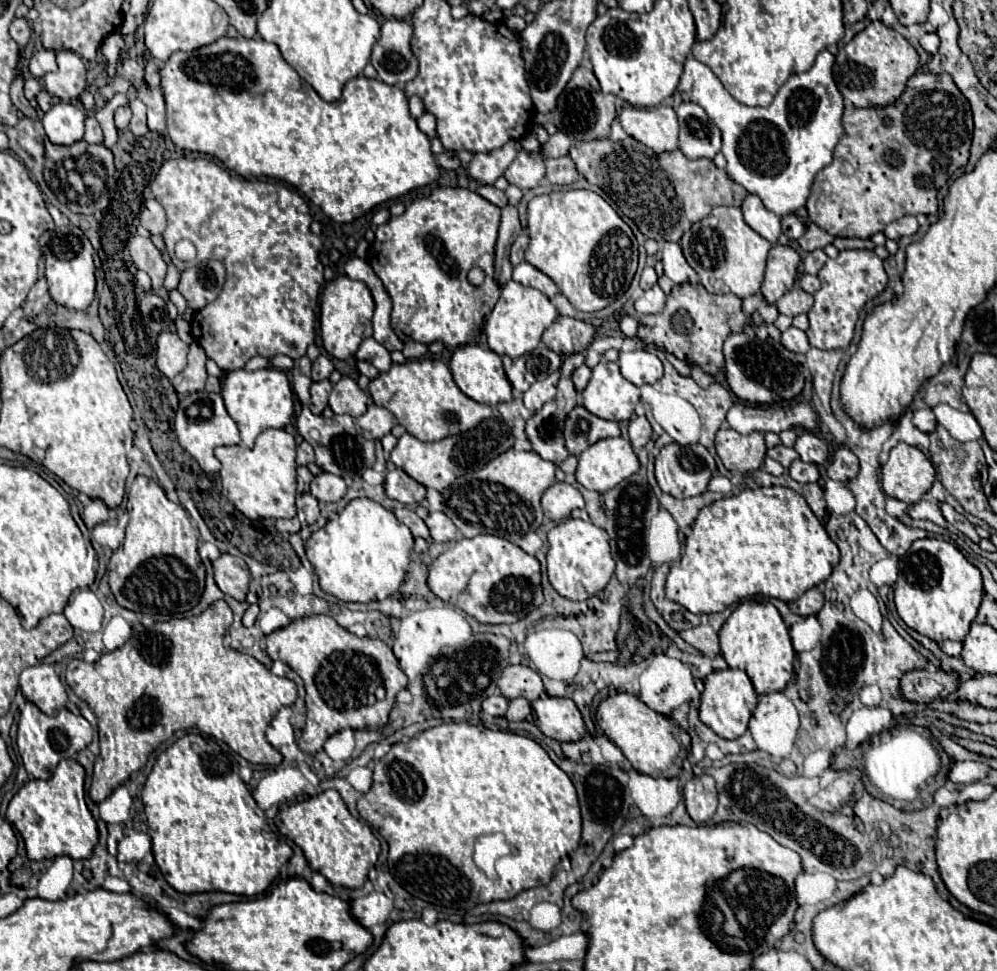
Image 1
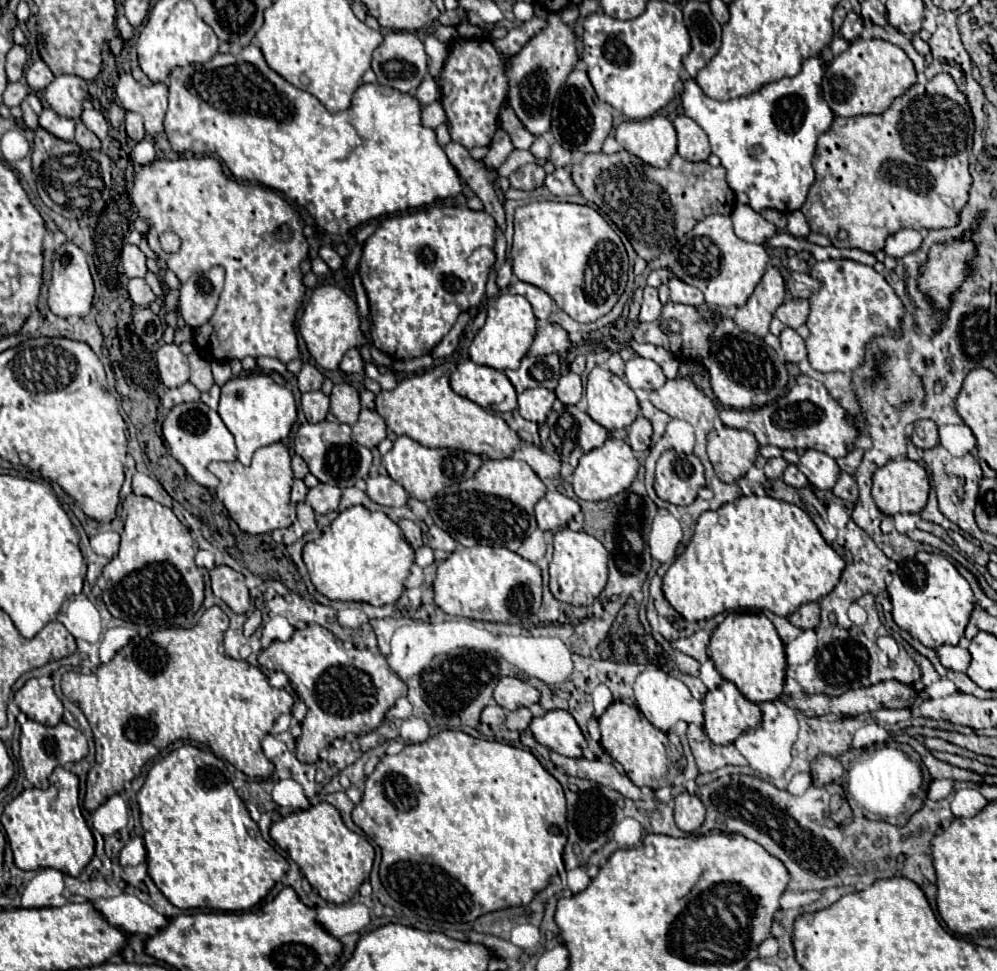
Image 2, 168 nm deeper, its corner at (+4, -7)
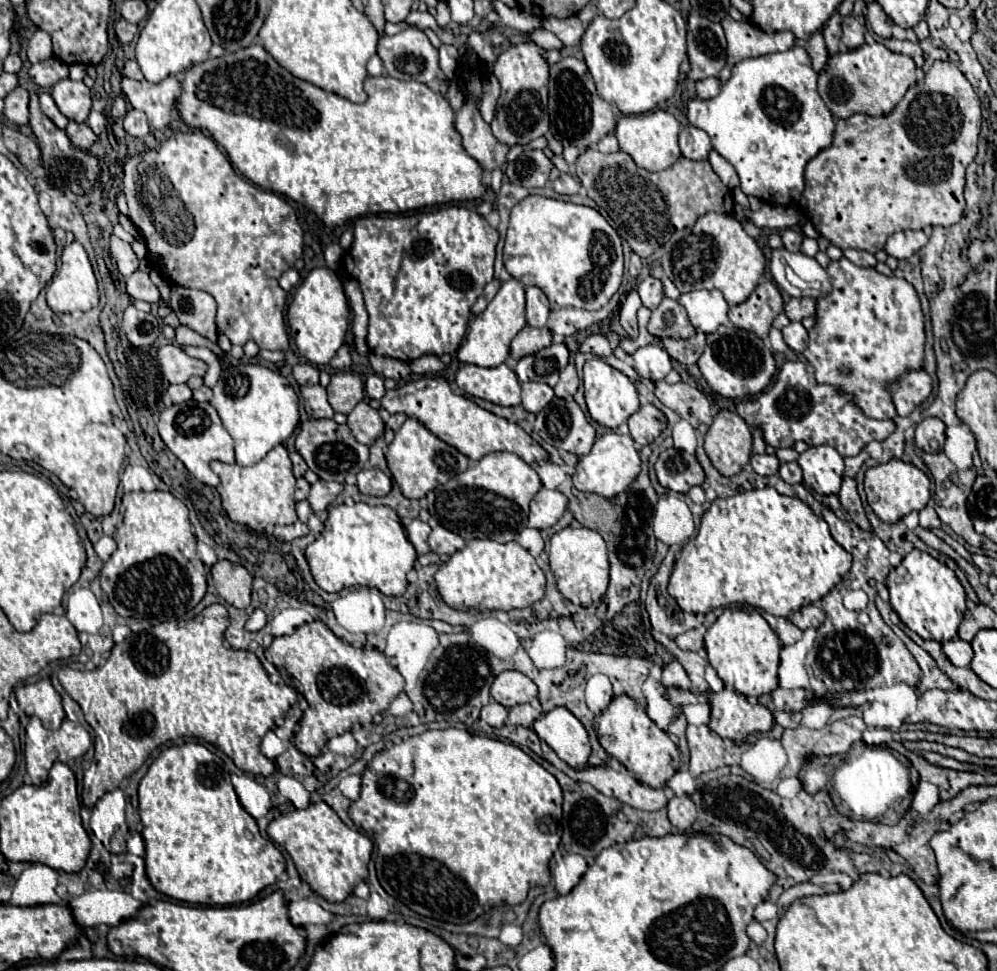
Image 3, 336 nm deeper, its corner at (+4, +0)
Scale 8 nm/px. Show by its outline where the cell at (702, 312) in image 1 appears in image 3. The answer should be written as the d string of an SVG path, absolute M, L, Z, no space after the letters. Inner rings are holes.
M663 297L661 305L653 309L647 329L655 337L689 339L695 335L693 325L689 325L689 317L685 317L685 309L681 309L681 305L669 297Z

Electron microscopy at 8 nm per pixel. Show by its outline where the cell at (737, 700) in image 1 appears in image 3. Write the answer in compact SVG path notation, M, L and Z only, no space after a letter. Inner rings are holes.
M723 689L721 693L711 695L709 727L723 739L741 743L753 733L771 731L773 723L773 713L765 705L749 703L747 697L733 689Z

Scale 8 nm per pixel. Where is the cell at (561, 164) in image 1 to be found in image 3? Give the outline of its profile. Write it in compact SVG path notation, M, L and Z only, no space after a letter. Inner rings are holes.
M561 173L561 177L553 181L553 189L561 195L575 195L575 193L579 193L581 183L575 177L571 177L567 173Z

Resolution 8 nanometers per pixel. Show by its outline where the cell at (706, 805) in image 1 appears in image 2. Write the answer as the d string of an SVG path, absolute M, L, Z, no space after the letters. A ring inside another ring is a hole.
M677 794L675 796L675 822L683 832L695 832L705 820L705 806L697 794Z

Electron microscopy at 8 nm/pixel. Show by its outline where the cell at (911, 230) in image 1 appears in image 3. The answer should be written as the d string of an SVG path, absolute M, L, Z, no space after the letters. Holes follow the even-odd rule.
M901 231L901 233L893 233L887 239L885 253L895 259L909 259L925 243L927 243L927 235L923 231Z

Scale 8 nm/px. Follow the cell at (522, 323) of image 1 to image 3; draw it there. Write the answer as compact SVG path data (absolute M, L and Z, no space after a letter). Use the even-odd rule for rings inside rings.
M509 279L509 281L501 283L497 295L487 305L487 309L471 321L467 337L457 351L457 359L461 363L473 363L479 367L497 367L507 361L509 343L525 325L527 325L527 321L525 321L525 287L517 279Z

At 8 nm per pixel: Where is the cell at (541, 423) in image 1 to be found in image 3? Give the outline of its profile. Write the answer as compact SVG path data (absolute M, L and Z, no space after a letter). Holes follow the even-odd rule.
M589 335L585 339L585 343L581 345L581 351L583 353L595 353L597 357L603 357L603 359L613 353L607 337L603 337L603 335Z

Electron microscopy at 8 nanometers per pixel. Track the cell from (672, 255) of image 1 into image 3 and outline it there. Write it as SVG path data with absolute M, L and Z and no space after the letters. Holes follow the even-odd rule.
M703 289L703 291L693 291L693 293L683 293L679 303L685 307L691 325L697 331L703 331L705 335L715 333L719 325L727 325L727 301L721 291L717 289Z

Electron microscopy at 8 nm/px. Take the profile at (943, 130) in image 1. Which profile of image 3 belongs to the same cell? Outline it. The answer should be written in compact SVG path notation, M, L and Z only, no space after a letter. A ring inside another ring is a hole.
M935 61L925 79L905 93L891 115L851 115L837 119L833 145L823 149L805 167L805 191L799 201L801 211L829 243L843 251L863 249L877 253L885 247L887 237L897 231L955 225L965 209L965 169L977 155L979 131L981 101L967 77L955 65Z

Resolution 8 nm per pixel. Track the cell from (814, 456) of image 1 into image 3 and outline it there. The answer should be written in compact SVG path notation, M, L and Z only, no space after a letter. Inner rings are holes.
M829 445L809 447L797 459L803 469L803 485L819 495L837 495L843 481L843 457Z

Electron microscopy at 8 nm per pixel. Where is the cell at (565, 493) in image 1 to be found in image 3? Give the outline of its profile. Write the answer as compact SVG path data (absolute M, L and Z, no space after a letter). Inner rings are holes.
M541 487L531 501L527 527L539 529L539 531L549 529L563 517L565 509L567 509L567 497L563 493Z

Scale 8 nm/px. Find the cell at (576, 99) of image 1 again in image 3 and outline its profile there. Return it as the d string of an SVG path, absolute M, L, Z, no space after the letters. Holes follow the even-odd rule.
M563 57L549 67L549 117L555 139L579 149L587 149L615 131L613 107L599 97L585 61L577 57Z

